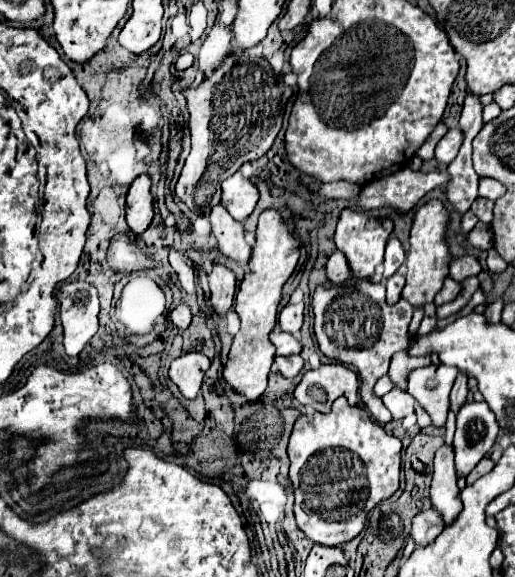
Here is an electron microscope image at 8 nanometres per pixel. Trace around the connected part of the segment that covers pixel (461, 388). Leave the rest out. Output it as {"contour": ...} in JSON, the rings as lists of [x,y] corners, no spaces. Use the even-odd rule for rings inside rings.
{"contour":[[[460,373],[456,377],[456,383],[454,383],[452,393],[450,393],[450,409],[454,413],[458,413],[460,407],[466,403],[466,395],[468,395],[468,375]]]}

